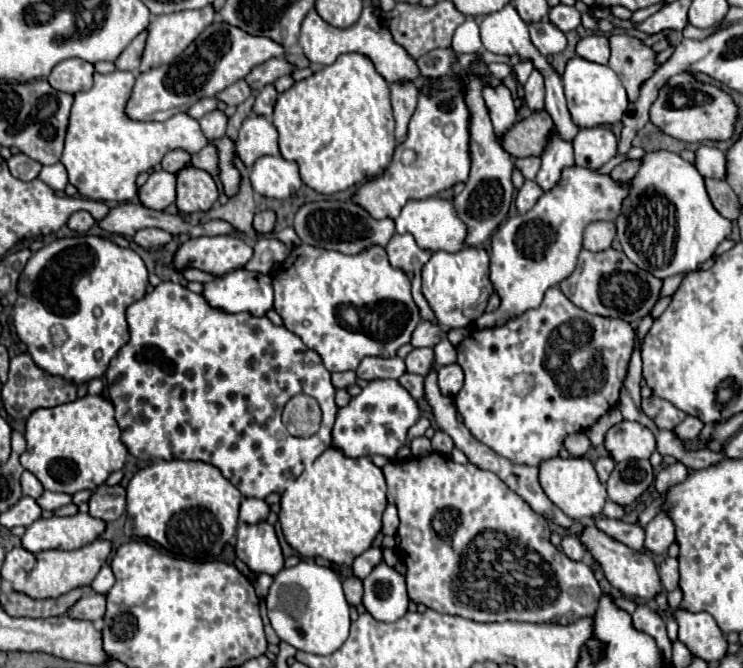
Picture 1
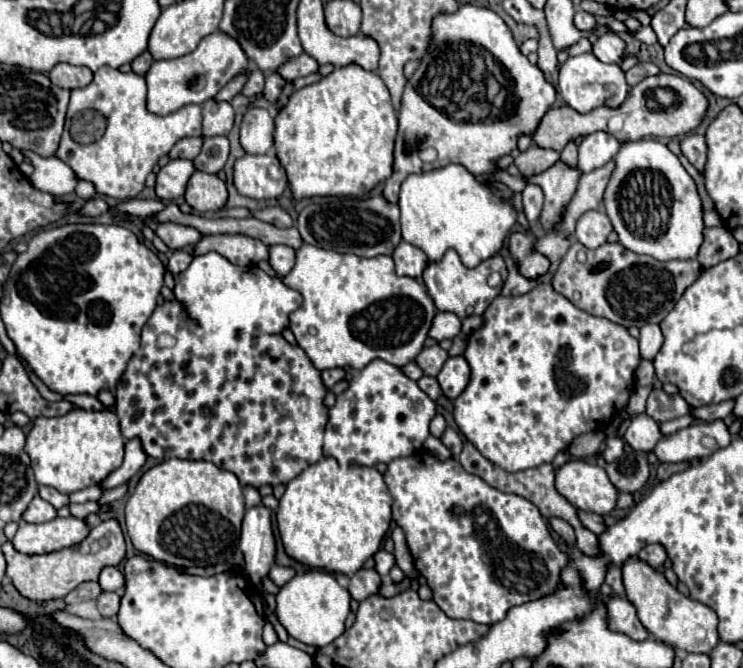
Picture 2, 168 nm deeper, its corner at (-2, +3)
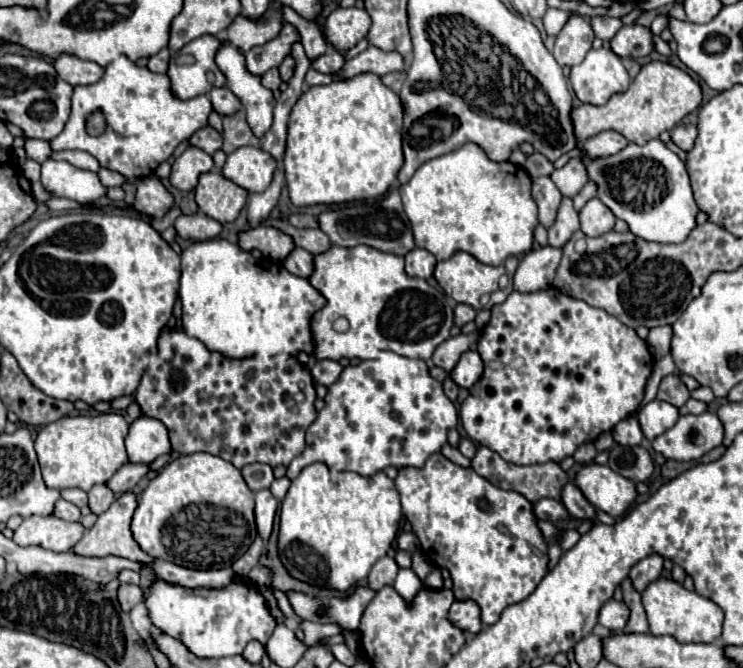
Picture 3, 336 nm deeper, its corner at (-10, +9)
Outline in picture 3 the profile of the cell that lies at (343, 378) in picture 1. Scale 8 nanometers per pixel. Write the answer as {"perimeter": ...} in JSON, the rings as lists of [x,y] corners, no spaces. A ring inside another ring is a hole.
{"perimeter":[[[322,359],[322,361],[316,361],[312,367],[310,367],[310,375],[314,377],[314,383],[318,385],[332,385],[342,373],[342,365],[338,361],[332,361],[332,359]]]}

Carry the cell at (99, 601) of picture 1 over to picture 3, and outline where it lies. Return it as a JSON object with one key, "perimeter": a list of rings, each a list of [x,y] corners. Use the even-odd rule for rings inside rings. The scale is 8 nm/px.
{"perimeter":[[[122,583],[118,589],[118,601],[124,611],[130,611],[136,603],[144,601],[144,591],[138,585],[126,585]]]}

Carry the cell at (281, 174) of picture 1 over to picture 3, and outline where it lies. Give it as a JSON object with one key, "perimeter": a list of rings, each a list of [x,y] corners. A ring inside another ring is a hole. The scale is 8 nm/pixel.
{"perimeter":[[[242,147],[228,155],[222,175],[236,185],[244,187],[248,193],[264,191],[276,171],[276,161],[260,147]]]}

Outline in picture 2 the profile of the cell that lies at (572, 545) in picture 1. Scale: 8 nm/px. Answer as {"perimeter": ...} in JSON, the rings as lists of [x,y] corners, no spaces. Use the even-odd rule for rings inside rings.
{"perimeter":[[[554,517],[554,519],[550,519],[548,521],[550,525],[552,525],[552,529],[564,539],[564,543],[568,545],[568,547],[574,547],[574,543],[576,543],[576,537],[574,537],[574,529],[564,521],[564,519],[558,519],[558,517]]]}

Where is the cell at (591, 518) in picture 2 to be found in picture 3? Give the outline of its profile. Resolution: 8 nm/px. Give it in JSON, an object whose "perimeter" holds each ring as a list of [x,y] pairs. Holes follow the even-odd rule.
{"perimeter":[[[566,481],[566,485],[562,485],[560,501],[562,501],[562,505],[566,507],[566,511],[572,517],[578,517],[578,519],[594,519],[596,521],[596,509],[586,501],[586,497],[582,495],[582,491],[574,483]]]}

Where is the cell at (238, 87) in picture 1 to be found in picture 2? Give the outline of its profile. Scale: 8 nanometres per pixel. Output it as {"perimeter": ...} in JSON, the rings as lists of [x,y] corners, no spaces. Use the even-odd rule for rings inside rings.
{"perimeter":[[[254,69],[250,71],[244,87],[242,87],[242,95],[244,97],[254,97],[254,95],[260,95],[264,89],[264,73],[260,69]]]}

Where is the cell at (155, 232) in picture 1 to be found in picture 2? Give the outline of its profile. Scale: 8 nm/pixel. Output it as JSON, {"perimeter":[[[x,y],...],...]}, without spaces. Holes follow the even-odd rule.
{"perimeter":[[[160,223],[154,231],[172,251],[184,249],[188,245],[194,245],[202,235],[192,229],[192,227],[184,227],[184,225],[176,225],[176,223]]]}

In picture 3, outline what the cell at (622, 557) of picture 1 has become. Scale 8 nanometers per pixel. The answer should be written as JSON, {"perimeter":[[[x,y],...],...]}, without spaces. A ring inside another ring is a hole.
{"perimeter":[[[656,579],[642,593],[642,605],[646,609],[652,635],[670,635],[680,643],[714,643],[720,639],[724,621],[722,609],[714,601],[698,595],[696,591],[684,589],[674,579]]]}

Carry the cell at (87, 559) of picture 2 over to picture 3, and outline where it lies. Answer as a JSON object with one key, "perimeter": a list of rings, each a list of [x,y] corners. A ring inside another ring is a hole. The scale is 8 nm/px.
{"perimeter":[[[124,493],[120,495],[108,511],[104,511],[102,515],[98,515],[98,521],[94,523],[94,527],[90,531],[84,533],[84,537],[76,543],[74,551],[78,555],[90,555],[90,557],[106,557],[106,555],[118,555],[118,557],[126,557],[132,561],[152,561],[142,549],[140,545],[134,541],[132,531],[130,531],[130,521],[132,521],[132,513],[138,507],[138,499],[136,493]]]}

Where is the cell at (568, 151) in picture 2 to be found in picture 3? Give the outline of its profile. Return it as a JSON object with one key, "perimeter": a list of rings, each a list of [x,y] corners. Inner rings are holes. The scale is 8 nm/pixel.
{"perimeter":[[[580,157],[570,159],[562,169],[556,169],[552,173],[552,181],[556,183],[556,187],[560,189],[560,193],[564,197],[574,197],[580,193],[582,185],[586,185],[588,175],[586,175],[586,167],[582,163]]]}

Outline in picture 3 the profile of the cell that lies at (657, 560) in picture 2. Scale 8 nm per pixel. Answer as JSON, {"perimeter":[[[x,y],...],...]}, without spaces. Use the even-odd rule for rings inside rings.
{"perimeter":[[[654,553],[654,555],[638,561],[638,563],[630,569],[628,577],[630,577],[630,581],[632,581],[632,587],[634,587],[638,593],[642,593],[650,583],[654,583],[654,581],[660,577],[662,561],[664,561],[664,559]]]}

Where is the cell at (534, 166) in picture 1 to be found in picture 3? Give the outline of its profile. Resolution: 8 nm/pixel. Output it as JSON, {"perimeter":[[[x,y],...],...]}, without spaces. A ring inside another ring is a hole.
{"perimeter":[[[534,153],[526,159],[524,169],[530,173],[530,177],[540,177],[540,175],[552,175],[554,173],[554,165],[540,153]]]}

